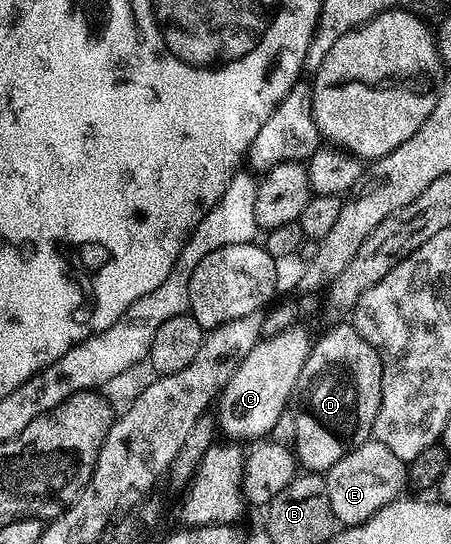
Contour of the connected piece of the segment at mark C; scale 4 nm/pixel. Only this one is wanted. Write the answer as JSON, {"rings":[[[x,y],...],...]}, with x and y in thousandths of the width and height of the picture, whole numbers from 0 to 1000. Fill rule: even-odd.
{"rings":[[[654,597],[630,612],[574,623],[559,649],[550,649],[550,656],[532,664],[523,686],[514,686],[506,708],[479,735],[481,783],[492,800],[510,805],[503,809],[579,809],[596,801],[603,781],[612,781],[612,767],[636,761],[656,693],[665,693],[665,678],[674,678],[674,664],[683,664],[692,636],[692,623],[665,603]]]}

